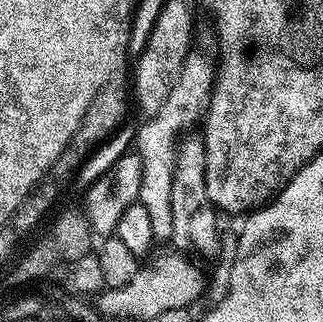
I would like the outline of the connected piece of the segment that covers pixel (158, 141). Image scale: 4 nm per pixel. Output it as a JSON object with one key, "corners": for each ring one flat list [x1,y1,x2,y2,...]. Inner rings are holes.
{"corners":[[191,55,187,58,177,84,159,111,148,116,136,135,134,152,139,157,142,167,142,178,139,183,138,202,151,214,151,205,167,205,167,213,171,211,171,185,173,179,175,142,173,139,185,125,200,120,210,100,211,86,214,85,214,68,201,57],[147,193,163,193,163,197,147,197]]}

